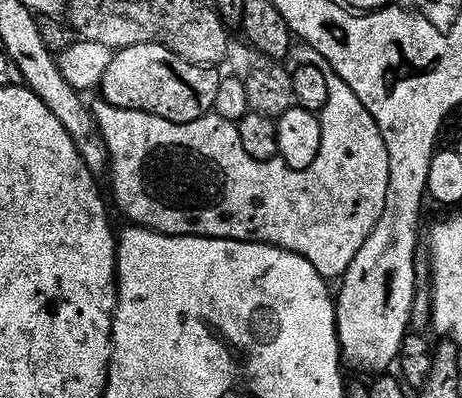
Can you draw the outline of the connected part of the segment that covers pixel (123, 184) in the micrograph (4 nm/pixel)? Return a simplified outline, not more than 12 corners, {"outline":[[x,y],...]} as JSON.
{"outline":[[327,73],[320,156],[99,101],[115,200],[174,238],[263,242],[341,279],[390,161]]}

